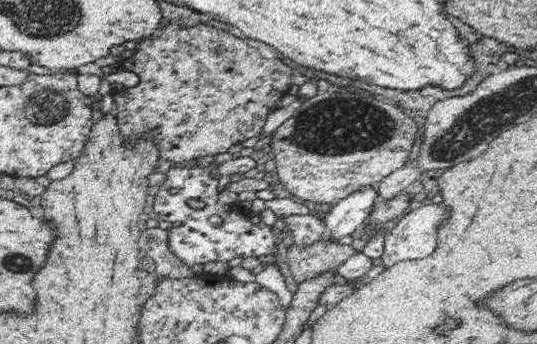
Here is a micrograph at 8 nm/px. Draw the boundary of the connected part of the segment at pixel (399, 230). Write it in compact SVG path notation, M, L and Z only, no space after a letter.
M426 200L423 206L407 213L395 227L385 235L383 243L384 249L382 258L382 267L388 268L395 263L422 259L430 255L438 245L437 231L440 224L445 224L449 218L449 211L443 206L443 203L433 204L432 200Z

